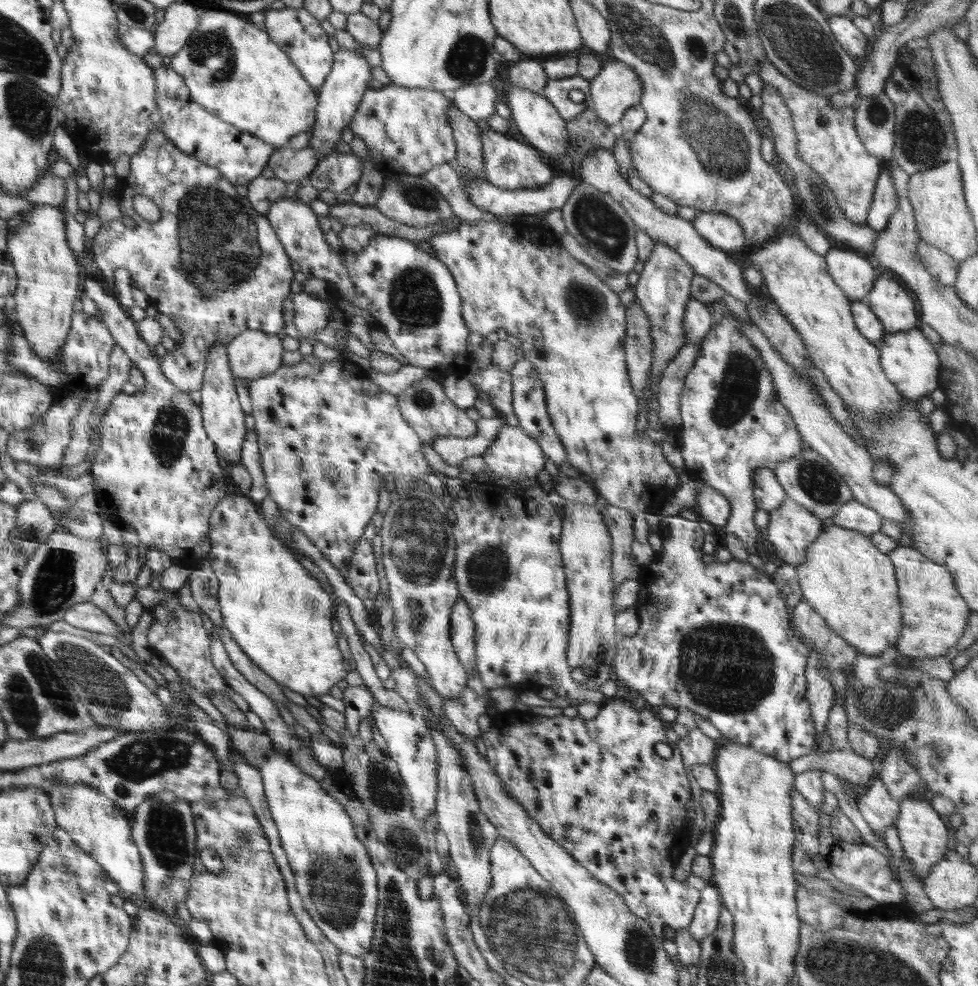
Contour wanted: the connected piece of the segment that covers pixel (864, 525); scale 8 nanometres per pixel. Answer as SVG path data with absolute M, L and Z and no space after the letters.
M850 500L840 506L827 523L861 532L868 537L880 530L882 517L872 508Z

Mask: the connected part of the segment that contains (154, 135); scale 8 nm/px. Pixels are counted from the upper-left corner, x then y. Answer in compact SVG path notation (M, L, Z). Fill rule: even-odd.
M152 129L140 151L131 156L130 174L120 179L120 188L121 218L100 227L92 240L93 260L101 271L105 286L116 287L114 270L127 269L131 286L149 296L151 312L166 314L174 322L178 332L182 332L182 342L176 343L174 349L168 350L167 356L160 359L162 373L179 390L200 391L205 358L212 346L227 346L230 340L234 340L246 328L276 335L286 326L282 318L282 304L292 294L290 283L294 280L290 257L266 215L254 210L247 196L241 196L235 185L226 180L217 168L201 163L176 148L161 129ZM134 196L151 198L160 209L161 219L152 222L138 215L132 205ZM192 282L202 296L198 298L200 302L192 302L192 310L200 314L200 318L192 320L200 320L200 326L178 322L178 298L192 298Z

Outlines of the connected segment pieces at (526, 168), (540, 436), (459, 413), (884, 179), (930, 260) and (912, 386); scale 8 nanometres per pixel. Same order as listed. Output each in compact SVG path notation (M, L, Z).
M494 129L480 130L482 140L482 163L488 182L506 190L538 189L548 184L554 176L552 166L545 161L534 147L514 139L506 133Z
M522 359L512 368L510 374L513 383L512 408L518 418L519 427L536 440L546 458L552 460L556 466L560 466L567 460L566 449L550 421L543 383L540 381L536 368L528 360Z
M430 377L414 382L404 392L398 394L397 404L406 423L410 424L421 442L426 444L432 444L432 441L440 436L456 436L464 439L478 433L477 422L468 418L465 409L454 405L454 402L446 397L443 386Z
M884 167L875 186L872 204L868 211L867 225L878 233L886 229L896 207L898 207L898 192L894 188L888 168Z
M924 240L918 242L918 255L920 255L920 262L926 267L926 270L938 280L942 286L954 287L959 266L957 260L954 260L954 258L946 254L946 252L942 252L939 248L930 246L930 244L924 242Z
M921 329L884 334L876 345L884 375L904 399L918 400L939 388L941 363Z

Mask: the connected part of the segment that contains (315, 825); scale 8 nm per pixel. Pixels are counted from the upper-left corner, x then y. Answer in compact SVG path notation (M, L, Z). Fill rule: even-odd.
M273 749L258 769L262 775L264 794L271 817L277 826L281 848L285 851L289 868L296 882L296 890L306 913L339 951L359 957L370 953L379 904L377 873L372 867L364 844L358 840L352 817L344 810L342 804L322 790L320 783L314 780L314 777L304 773L284 753Z

